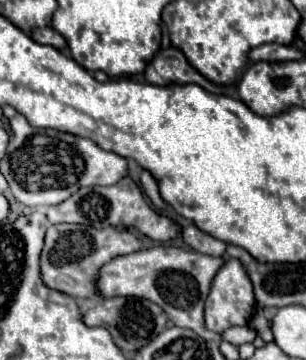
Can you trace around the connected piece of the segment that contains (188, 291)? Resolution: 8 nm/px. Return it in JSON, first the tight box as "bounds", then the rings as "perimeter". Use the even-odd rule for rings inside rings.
{"bounds":[95,246,223,342],"perimeter":[[[153,246],[147,250],[117,256],[111,262],[107,262],[95,278],[95,292],[101,298],[111,296],[147,298],[159,304],[175,326],[191,328],[205,340],[221,342],[223,338],[217,332],[207,330],[203,324],[203,302],[209,294],[211,280],[221,264],[223,264],[221,258],[205,256],[193,250],[181,250],[175,246]]]}

